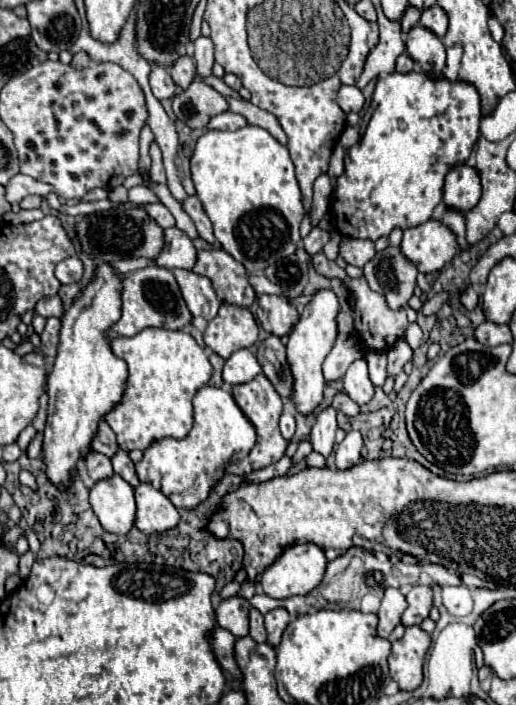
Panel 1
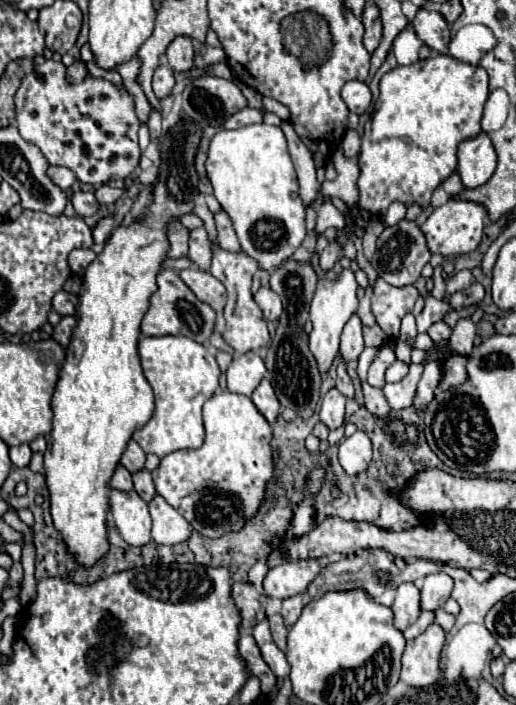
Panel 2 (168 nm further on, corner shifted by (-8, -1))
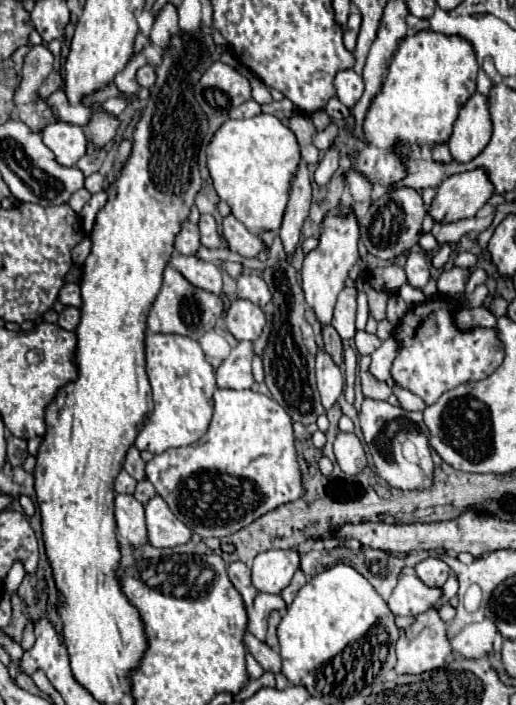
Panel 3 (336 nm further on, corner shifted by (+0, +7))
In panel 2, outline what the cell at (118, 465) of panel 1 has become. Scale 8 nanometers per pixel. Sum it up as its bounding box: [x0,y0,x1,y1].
[132,469,156,503]

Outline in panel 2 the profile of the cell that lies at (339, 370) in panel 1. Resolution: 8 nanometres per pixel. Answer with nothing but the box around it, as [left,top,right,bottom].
[340,313,364,363]

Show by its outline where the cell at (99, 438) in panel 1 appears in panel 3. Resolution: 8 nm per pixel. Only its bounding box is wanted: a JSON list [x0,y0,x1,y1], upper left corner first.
[124,445,144,479]

